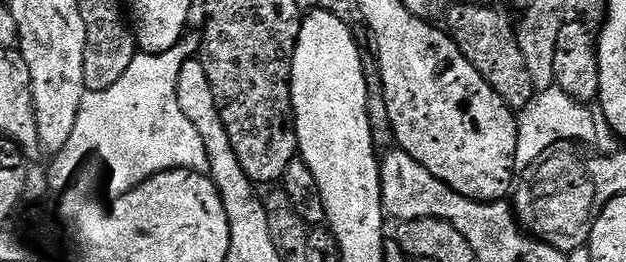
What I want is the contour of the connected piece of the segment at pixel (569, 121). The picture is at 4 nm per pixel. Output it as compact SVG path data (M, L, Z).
M560 87L541 89L532 102L517 113L518 141L516 142L516 158L514 159L514 171L521 174L540 158L548 149L561 145L563 142L577 142L579 145L593 145L596 138L596 122L594 112L587 105L576 102Z

